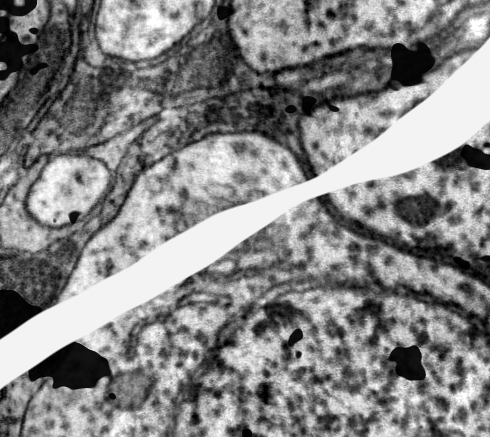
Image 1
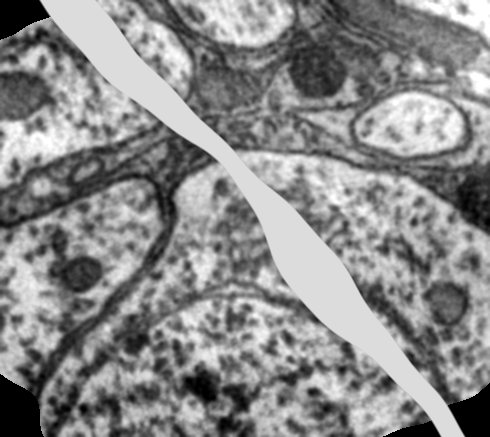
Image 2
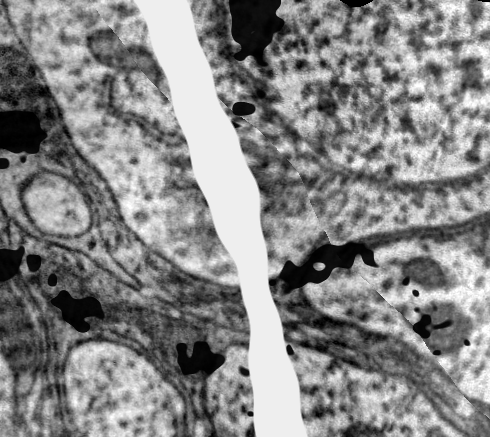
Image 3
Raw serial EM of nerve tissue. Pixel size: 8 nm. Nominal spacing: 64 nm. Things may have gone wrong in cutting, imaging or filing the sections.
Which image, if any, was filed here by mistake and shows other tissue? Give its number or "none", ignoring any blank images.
none

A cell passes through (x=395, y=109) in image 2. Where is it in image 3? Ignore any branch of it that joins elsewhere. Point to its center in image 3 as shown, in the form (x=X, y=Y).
(x=57, y=207)

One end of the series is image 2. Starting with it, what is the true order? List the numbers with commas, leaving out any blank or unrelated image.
2, 1, 3

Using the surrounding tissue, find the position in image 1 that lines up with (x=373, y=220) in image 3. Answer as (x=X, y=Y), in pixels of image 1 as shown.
(x=357, y=248)

